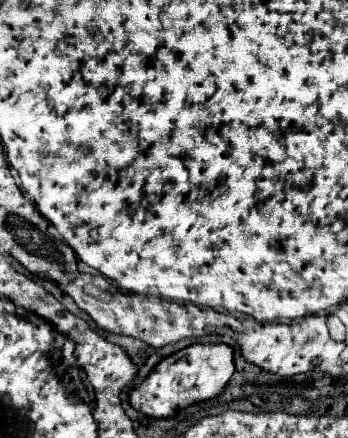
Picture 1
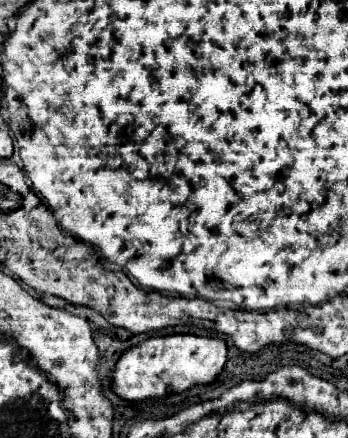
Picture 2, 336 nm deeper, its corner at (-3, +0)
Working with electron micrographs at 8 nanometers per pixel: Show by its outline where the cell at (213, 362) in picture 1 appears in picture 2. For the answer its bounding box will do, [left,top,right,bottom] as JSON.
[112,334,226,400]

